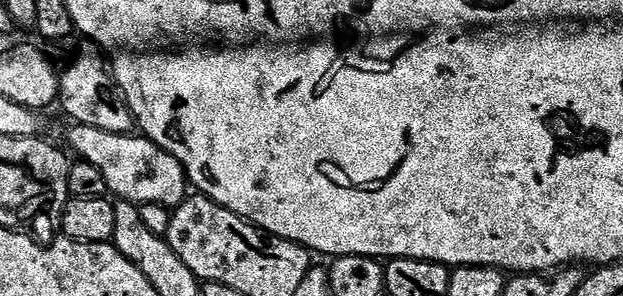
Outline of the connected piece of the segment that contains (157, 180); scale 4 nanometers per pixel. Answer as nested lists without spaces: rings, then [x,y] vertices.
[[[73,124],[70,127],[69,144],[82,160],[91,162],[107,178],[107,186],[114,197],[130,200],[132,204],[162,204],[170,210],[182,204],[191,185],[185,175],[185,167],[174,156],[167,154],[155,142],[141,134],[120,136],[95,126]]]

